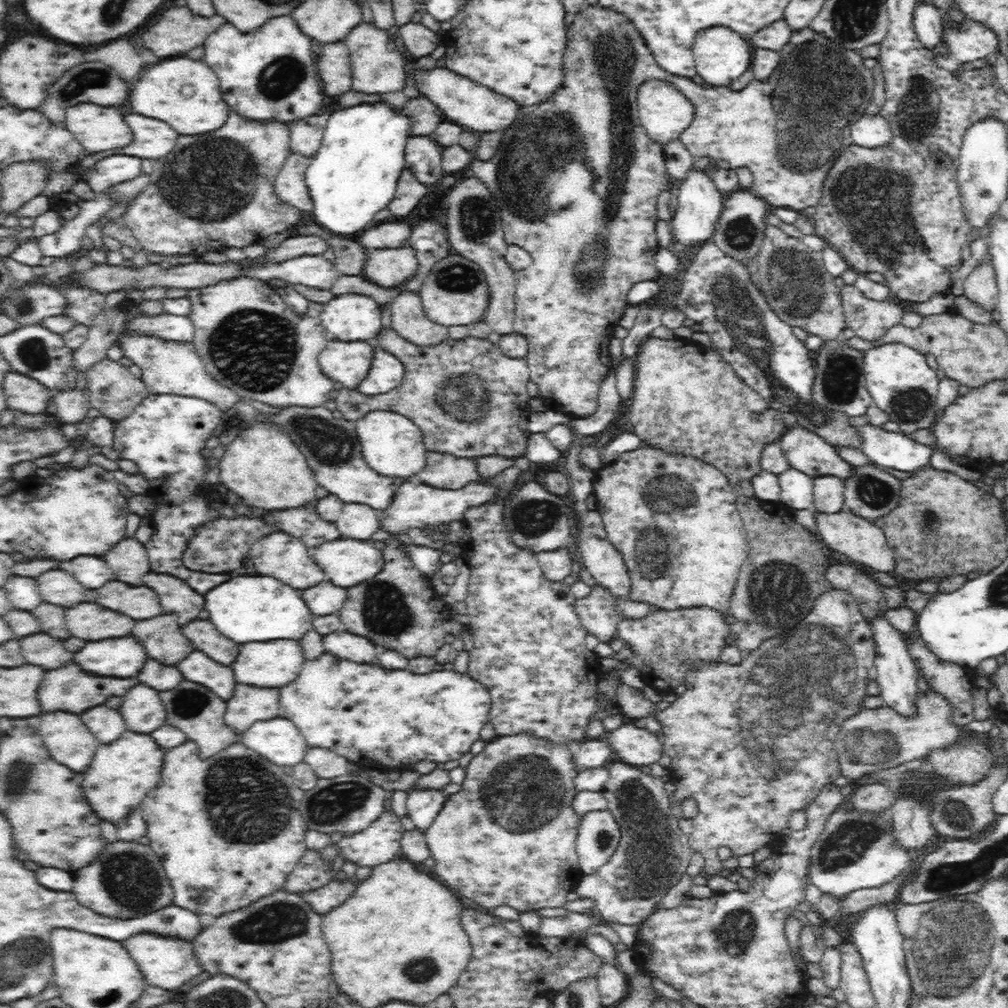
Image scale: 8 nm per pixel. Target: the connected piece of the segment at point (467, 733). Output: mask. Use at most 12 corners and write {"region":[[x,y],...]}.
{"region":[[306,661],[279,717],[392,769],[458,760],[490,694],[450,670]]}

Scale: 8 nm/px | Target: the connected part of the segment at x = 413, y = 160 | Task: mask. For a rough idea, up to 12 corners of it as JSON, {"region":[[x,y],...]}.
{"region":[[409,136],[405,167],[431,186],[446,176],[443,147]]}

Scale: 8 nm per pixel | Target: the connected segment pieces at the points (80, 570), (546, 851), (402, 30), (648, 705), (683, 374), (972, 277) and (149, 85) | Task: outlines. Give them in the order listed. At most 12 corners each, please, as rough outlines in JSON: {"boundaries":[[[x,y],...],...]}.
{"boundaries":[[[82,556],[58,568],[90,590],[114,580],[108,564]],[[490,740],[423,832],[435,877],[521,914],[584,875],[572,748]],[[395,22],[391,31],[416,58],[430,55],[441,42],[420,22]],[[616,682],[613,697],[618,711],[642,721],[654,705],[641,690]],[[650,336],[626,418],[736,486],[788,426],[716,351]],[[985,260],[967,276],[963,295],[989,313],[998,308],[994,269]],[[201,60],[154,64],[134,82],[132,112],[179,135],[229,115]]]}

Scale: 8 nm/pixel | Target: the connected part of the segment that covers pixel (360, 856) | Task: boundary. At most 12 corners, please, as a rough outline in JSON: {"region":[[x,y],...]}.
{"region":[[384,811],[366,831],[342,837],[338,854],[358,865],[400,857],[405,829]]}

